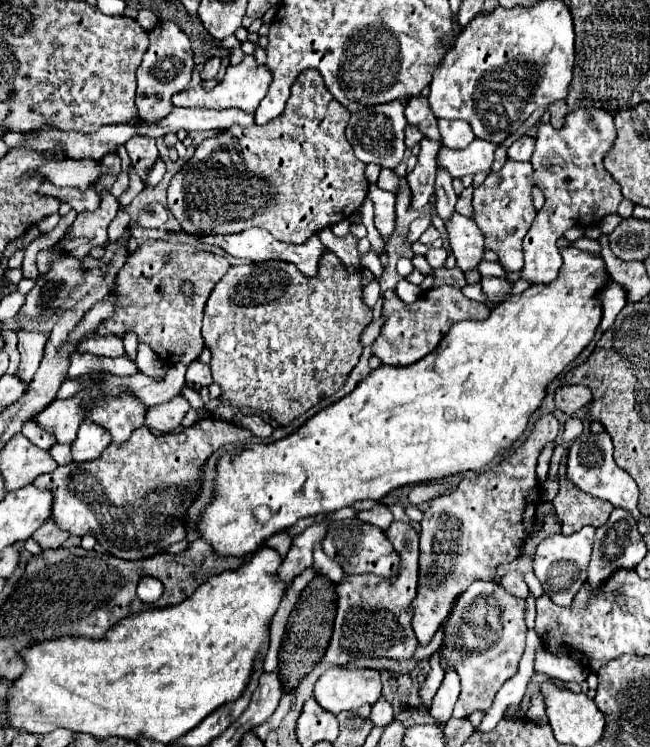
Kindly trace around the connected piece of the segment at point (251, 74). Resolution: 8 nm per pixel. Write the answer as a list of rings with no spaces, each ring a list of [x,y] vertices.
[[[244,57],[238,65],[230,65],[226,69],[224,79],[212,87],[194,87],[194,89],[184,89],[174,95],[174,105],[182,107],[208,107],[208,109],[242,109],[242,111],[256,111],[260,101],[264,99],[266,91],[270,87],[270,71],[266,65],[258,65],[254,57]]]

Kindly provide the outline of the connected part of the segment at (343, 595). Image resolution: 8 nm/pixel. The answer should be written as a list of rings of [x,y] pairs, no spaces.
[[[398,521],[384,531],[400,555],[398,575],[392,579],[378,575],[344,575],[348,579],[342,579],[336,585],[338,613],[332,639],[324,655],[324,659],[332,665],[348,665],[360,657],[388,657],[404,661],[410,659],[418,647],[410,625],[410,603],[416,597],[418,585],[418,533],[408,523]]]

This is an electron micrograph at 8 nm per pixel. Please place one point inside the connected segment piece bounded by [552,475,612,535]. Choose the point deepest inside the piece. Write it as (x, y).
(574, 509)

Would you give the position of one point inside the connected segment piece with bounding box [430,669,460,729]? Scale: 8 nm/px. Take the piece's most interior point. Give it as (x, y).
(444, 701)

